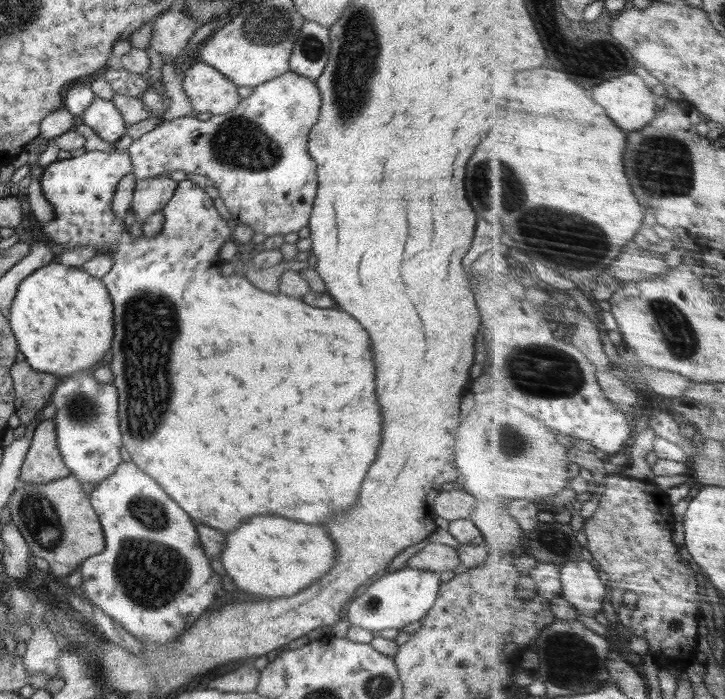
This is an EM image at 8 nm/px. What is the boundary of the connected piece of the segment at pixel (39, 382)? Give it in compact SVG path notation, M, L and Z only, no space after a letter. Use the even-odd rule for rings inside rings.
M24 361L14 363L10 374L16 397L15 413L21 424L26 426L50 404L60 378L47 372L38 372Z

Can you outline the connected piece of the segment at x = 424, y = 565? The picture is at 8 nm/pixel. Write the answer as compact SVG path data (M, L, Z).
M430 542L407 561L405 568L423 569L440 574L455 571L460 565L457 549L446 544Z

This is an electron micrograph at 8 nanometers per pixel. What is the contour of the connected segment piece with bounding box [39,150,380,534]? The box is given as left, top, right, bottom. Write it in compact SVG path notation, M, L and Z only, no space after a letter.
M120 150L114 152L105 151L86 151L78 158L68 158L68 160L57 160L52 162L50 166L43 168L43 172L39 178L39 183L42 187L44 197L50 201L50 204L54 206L56 211L56 218L46 222L42 225L41 231L44 233L44 239L50 241L50 243L62 244L62 246L68 249L72 249L78 246L88 246L96 249L97 254L110 255L114 259L114 266L110 268L110 272L105 274L101 280L105 284L112 304L114 304L114 340L112 340L112 362L110 362L110 368L112 368L112 374L114 374L114 386L117 388L118 400L119 400L119 425L120 432L122 434L123 445L129 452L132 461L140 470L144 471L150 478L153 478L160 486L164 489L164 492L184 509L185 512L190 516L190 519L216 528L225 534L231 532L232 528L240 526L242 522L248 520L248 516L254 516L254 514L278 514L278 516L284 516L284 518L290 518L290 520L300 520L300 522L306 522L306 524L322 524L332 512L336 510L342 510L342 508L348 508L350 504L356 502L356 496L358 496L358 488L360 488L360 482L366 474L366 470L370 468L374 456L376 456L376 448L380 444L380 408L376 404L376 392L374 392L374 362L372 362L372 344L368 340L368 334L364 332L364 328L360 324L356 324L356 320L352 320L352 316L348 316L346 312L340 312L340 310L334 310L333 308L320 308L314 307L307 304L302 298L290 297L284 295L284 293L270 293L260 288L256 288L241 272L234 272L230 276L223 276L221 273L221 266L224 262L218 256L219 250L224 242L231 239L232 236L232 225L226 222L223 218L220 218L212 198L192 182L192 180L182 180L177 183L176 189L174 189L173 197L164 205L164 226L158 236L154 238L148 238L142 234L139 238L134 239L132 234L127 229L125 230L125 224L116 218L116 214L112 212L112 199L114 198L115 190L120 182L121 178L124 178L126 174L133 172L133 165L127 150Z

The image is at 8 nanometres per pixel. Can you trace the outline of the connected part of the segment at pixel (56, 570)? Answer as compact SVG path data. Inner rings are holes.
M74 474L48 484L24 484L20 479L18 487L10 495L7 509L12 522L24 536L31 556L47 560L49 572L56 577L70 576L83 560L100 554L106 547L98 516Z

